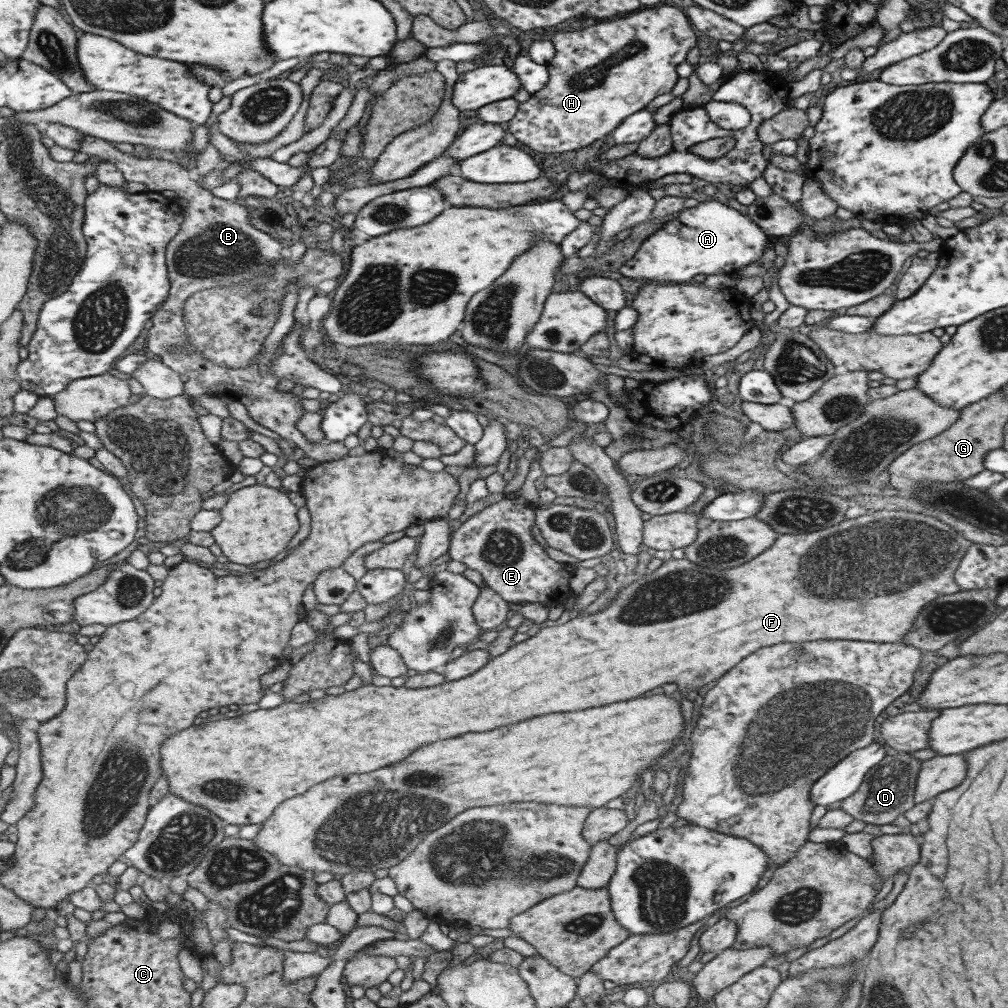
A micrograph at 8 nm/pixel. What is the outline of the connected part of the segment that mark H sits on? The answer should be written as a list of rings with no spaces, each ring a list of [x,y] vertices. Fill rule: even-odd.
[[[665,4],[634,11],[617,19],[587,23],[572,32],[554,31],[551,41],[556,56],[546,64],[549,82],[538,92],[530,94],[530,100],[519,104],[516,114],[506,125],[519,143],[538,153],[571,157],[577,148],[587,147],[611,134],[626,117],[646,108],[656,96],[670,92],[679,79],[676,67],[686,61],[688,52],[698,42],[698,36],[692,30],[684,9]]]

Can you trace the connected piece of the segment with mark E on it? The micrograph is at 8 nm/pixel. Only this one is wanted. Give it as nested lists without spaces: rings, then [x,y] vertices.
[[[512,495],[487,506],[476,513],[465,523],[456,523],[450,532],[450,546],[448,554],[452,560],[459,560],[466,564],[467,568],[477,570],[482,574],[487,586],[494,589],[508,603],[543,603],[544,607],[555,607],[566,604],[569,598],[575,596],[570,589],[570,578],[573,576],[573,569],[564,563],[556,562],[550,558],[546,550],[532,533],[532,526],[536,522],[536,506],[524,501],[522,496]]]

